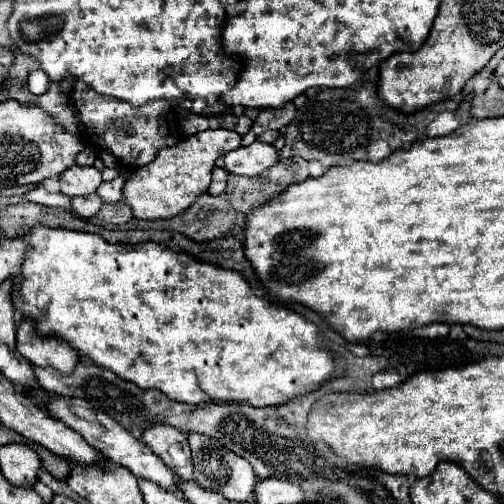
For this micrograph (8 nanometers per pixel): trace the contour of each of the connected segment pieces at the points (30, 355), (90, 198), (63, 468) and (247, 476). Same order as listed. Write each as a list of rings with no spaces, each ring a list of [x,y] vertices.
[[[21,319],[17,327],[17,351],[33,365],[55,367],[61,373],[71,373],[77,363],[75,349],[55,337],[41,337],[31,319]]]
[[[97,193],[85,195],[85,197],[73,197],[71,203],[73,203],[73,213],[77,213],[83,219],[95,217],[99,213],[101,205],[103,205],[103,201],[101,201],[101,197]]]
[[[31,443],[31,449],[39,455],[39,461],[41,461],[41,467],[43,469],[47,469],[57,479],[67,479],[69,467],[67,467],[67,463],[59,455],[51,453],[49,449],[45,449],[45,447],[37,445],[37,443]]]
[[[187,433],[187,441],[191,447],[191,459],[193,459],[193,479],[203,489],[213,489],[223,493],[231,501],[255,501],[253,499],[253,487],[257,483],[257,475],[249,461],[243,457],[237,457],[233,451],[225,447],[213,447],[213,437],[205,437],[201,433]]]

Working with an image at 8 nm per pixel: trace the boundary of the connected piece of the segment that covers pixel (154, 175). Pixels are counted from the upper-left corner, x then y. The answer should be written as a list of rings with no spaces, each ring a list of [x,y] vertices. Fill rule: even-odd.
[[[207,129],[207,131],[195,133],[195,135],[179,141],[173,147],[165,147],[157,153],[157,157],[149,165],[139,167],[129,175],[129,179],[125,181],[125,187],[123,187],[123,201],[133,209],[133,215],[137,219],[171,219],[171,217],[177,217],[187,207],[191,207],[201,193],[205,193],[209,189],[211,171],[215,167],[217,157],[237,149],[239,145],[241,145],[239,133],[233,133],[229,129]]]

